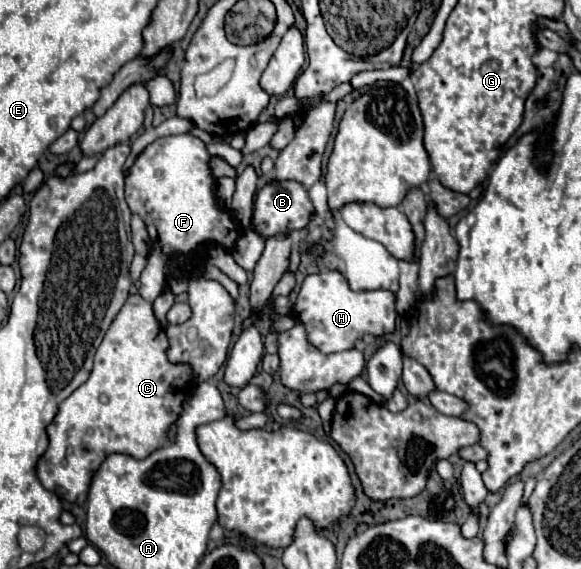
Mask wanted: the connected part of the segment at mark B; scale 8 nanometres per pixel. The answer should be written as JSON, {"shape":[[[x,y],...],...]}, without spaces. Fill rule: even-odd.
{"shape":[[[273,179],[257,191],[255,209],[253,209],[253,223],[255,223],[255,229],[263,237],[285,235],[289,231],[299,231],[299,229],[307,227],[311,213],[315,213],[315,209],[313,209],[313,203],[311,203],[311,199],[309,199],[309,195],[301,183],[297,183],[297,181],[275,181]]]}

